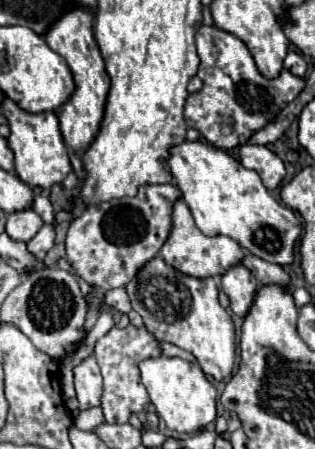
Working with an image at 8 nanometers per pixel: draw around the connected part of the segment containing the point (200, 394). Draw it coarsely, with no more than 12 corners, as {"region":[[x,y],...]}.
{"region":[[179,357],[139,363],[157,415],[177,433],[217,419],[217,389]]}

